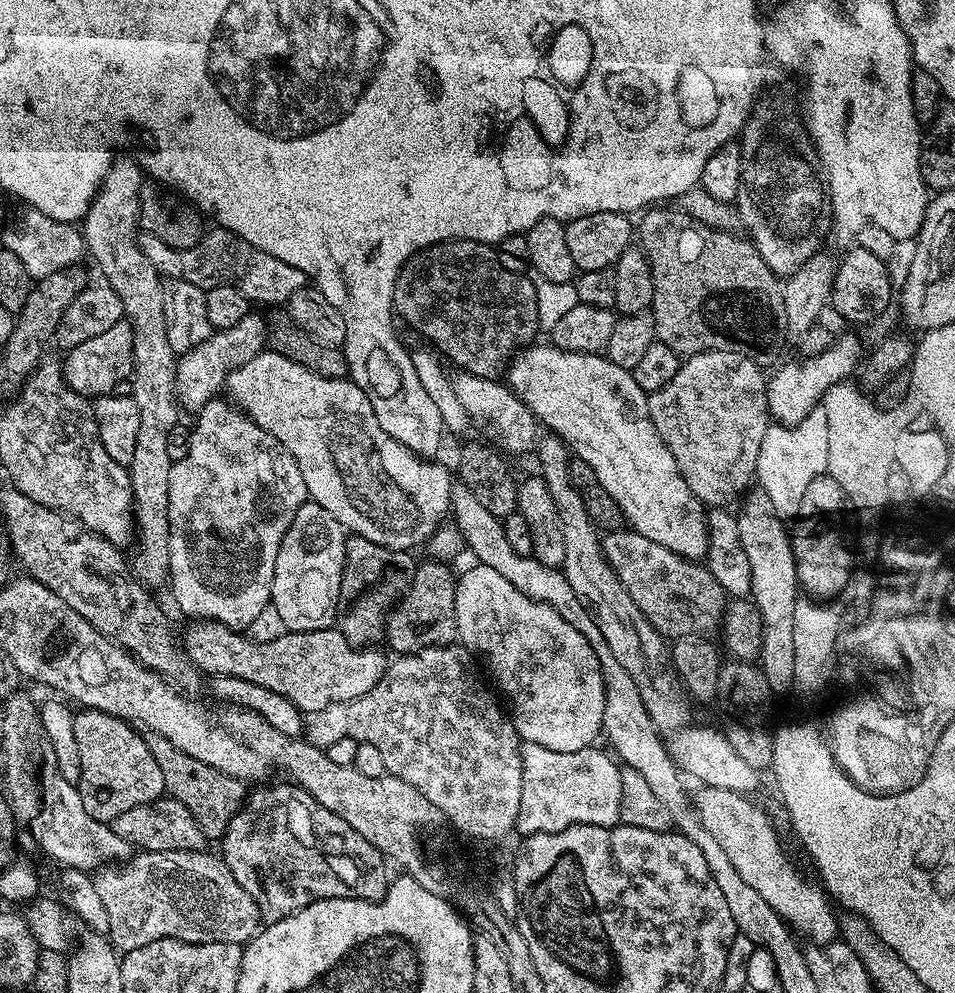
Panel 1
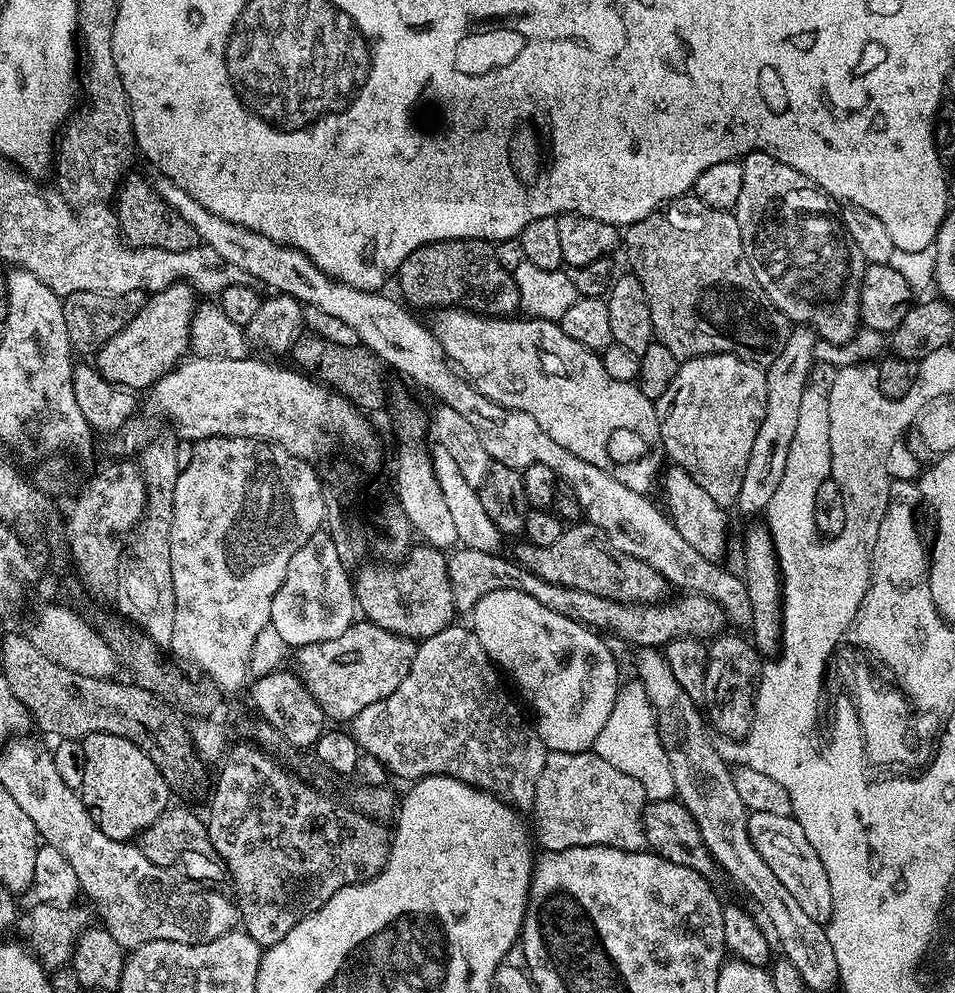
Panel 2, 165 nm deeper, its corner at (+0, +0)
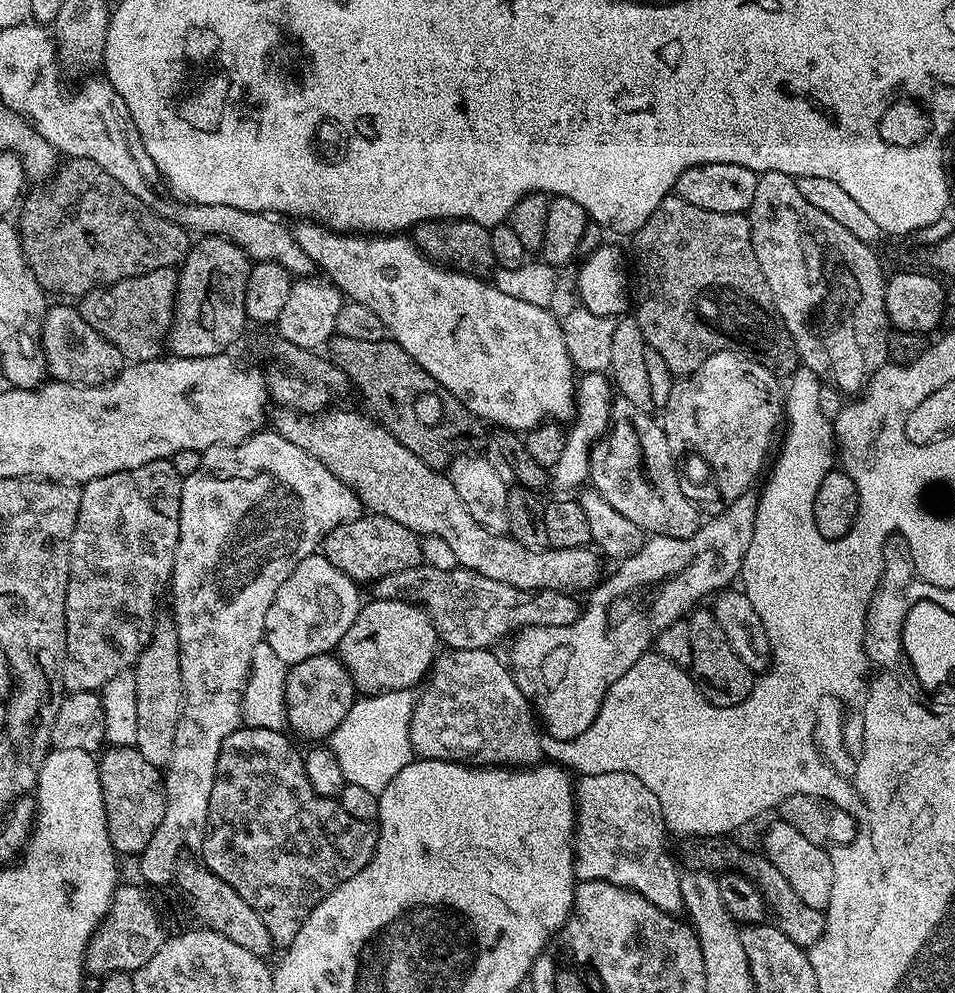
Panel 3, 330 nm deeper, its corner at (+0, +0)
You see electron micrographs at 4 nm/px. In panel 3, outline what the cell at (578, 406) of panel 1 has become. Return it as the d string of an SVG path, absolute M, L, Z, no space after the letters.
M300 222L297 225L292 228L292 233L298 246L302 246L302 250L306 250L306 254L310 254L313 265L318 266L319 271L321 268L325 272L321 273L335 284L345 297L358 301L362 306L370 306L370 310L374 310L374 314L378 314L378 318L382 318L382 322L388 328L388 336L395 340L398 346L402 346L402 350L406 350L406 354L410 354L410 358L414 358L414 362L418 362L418 366L422 366L422 370L426 370L428 376L434 377L439 384L446 386L446 390L450 390L450 394L454 394L454 398L458 398L464 403L475 416L479 416L489 425L509 428L510 431L517 434L527 434L545 421L568 422L573 419L576 411L577 377L574 375L570 354L566 354L566 342L562 338L560 320L552 317L551 311L547 307L531 305L512 298L487 279L467 276L461 272L454 272L450 268L441 268L440 265L433 264L407 235L345 234L335 232L333 228L325 228L324 225L315 222Z

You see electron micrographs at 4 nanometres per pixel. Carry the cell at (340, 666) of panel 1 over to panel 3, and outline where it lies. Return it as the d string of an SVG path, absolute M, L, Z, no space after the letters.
M369 599L341 638L338 655L361 693L412 690L429 675L438 655L436 627L427 612L411 600Z

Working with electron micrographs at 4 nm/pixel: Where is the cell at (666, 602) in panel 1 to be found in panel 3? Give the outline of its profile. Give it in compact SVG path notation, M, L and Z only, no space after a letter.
M280 406L271 413L270 428L277 436L286 438L286 442L294 442L294 446L306 450L306 454L310 454L318 462L322 462L322 466L326 466L326 470L330 470L330 474L334 474L334 478L347 484L360 497L361 505L369 513L390 518L394 522L406 526L421 538L425 536L442 538L442 542L446 542L446 546L450 546L450 551L453 552L459 567L474 570L486 578L494 578L494 582L506 582L518 590L527 592L554 590L572 594L577 591L575 588L591 590L596 587L602 576L600 573L601 557L591 547L553 548L549 546L536 548L533 545L518 542L511 534L491 532L486 530L486 526L478 526L478 522L474 522L474 518L470 518L470 510L466 510L462 498L458 498L458 490L454 490L451 475L426 466L426 462L422 462L422 458L418 458L418 454L406 450L406 446L402 446L402 442L398 442L398 438L389 434L383 424L374 422L371 415L368 417L363 416L360 412L332 411L325 410L313 414Z

